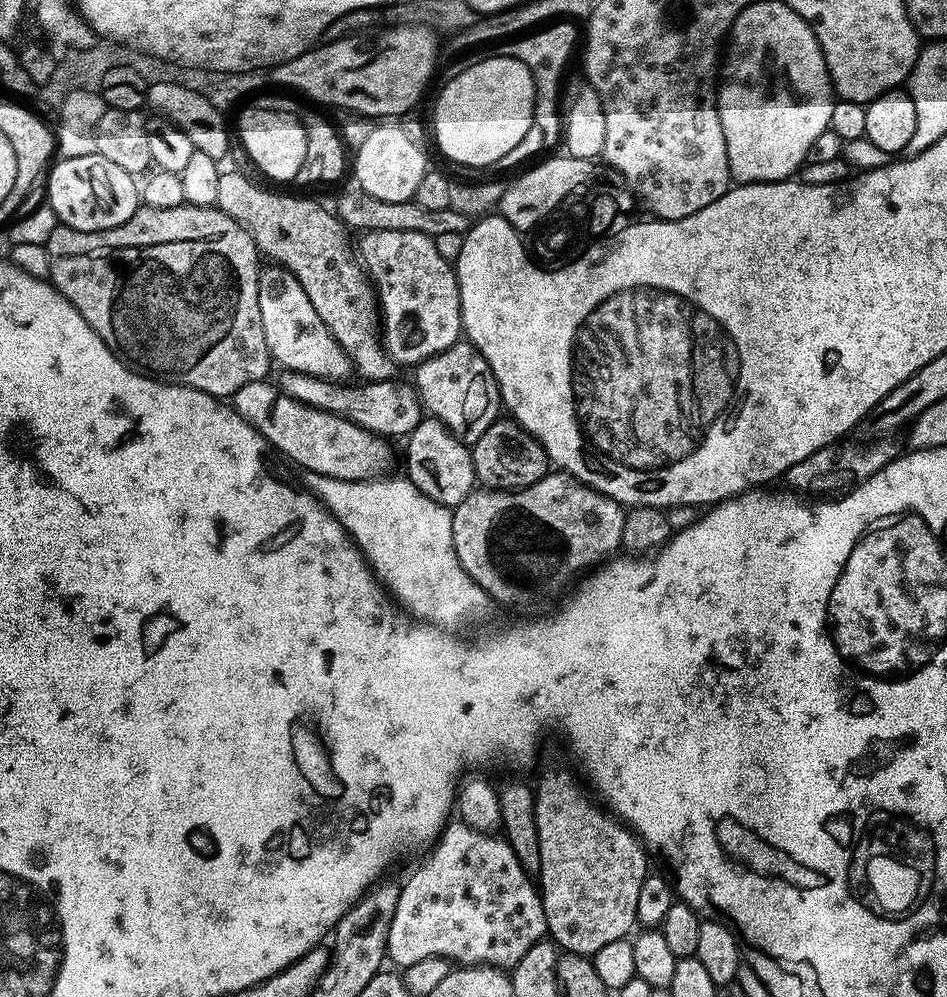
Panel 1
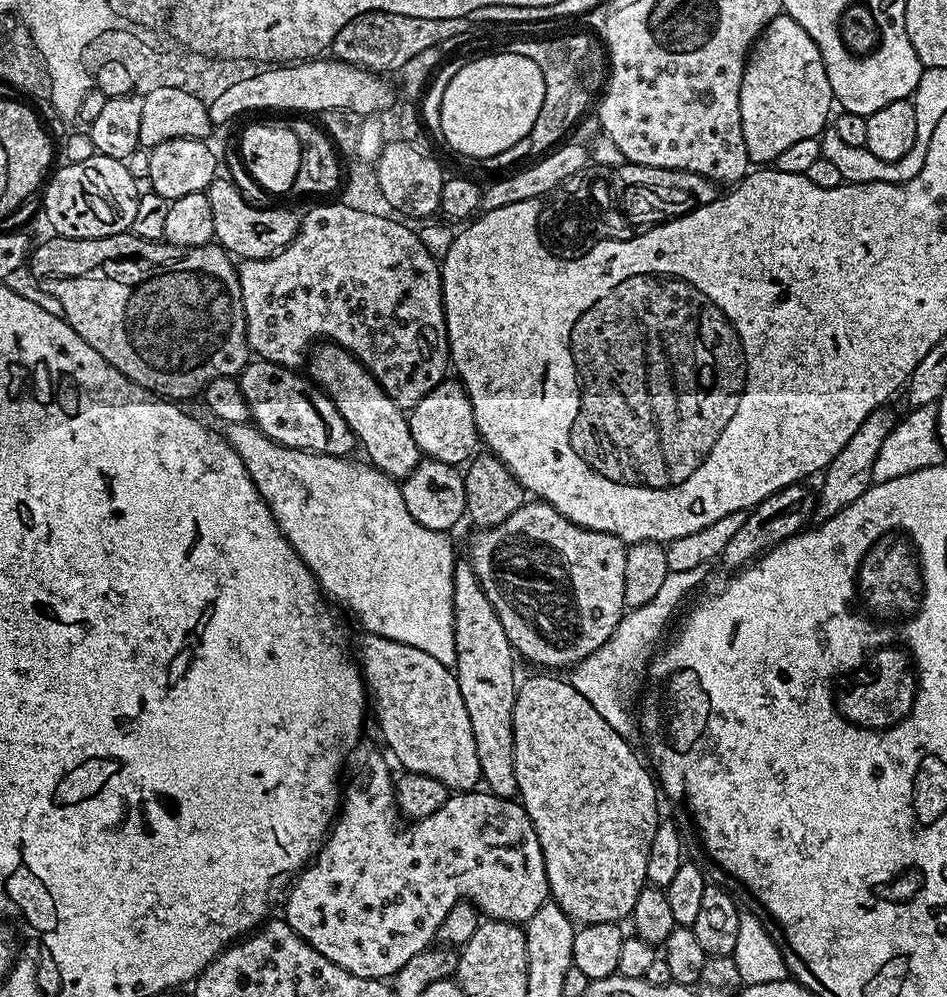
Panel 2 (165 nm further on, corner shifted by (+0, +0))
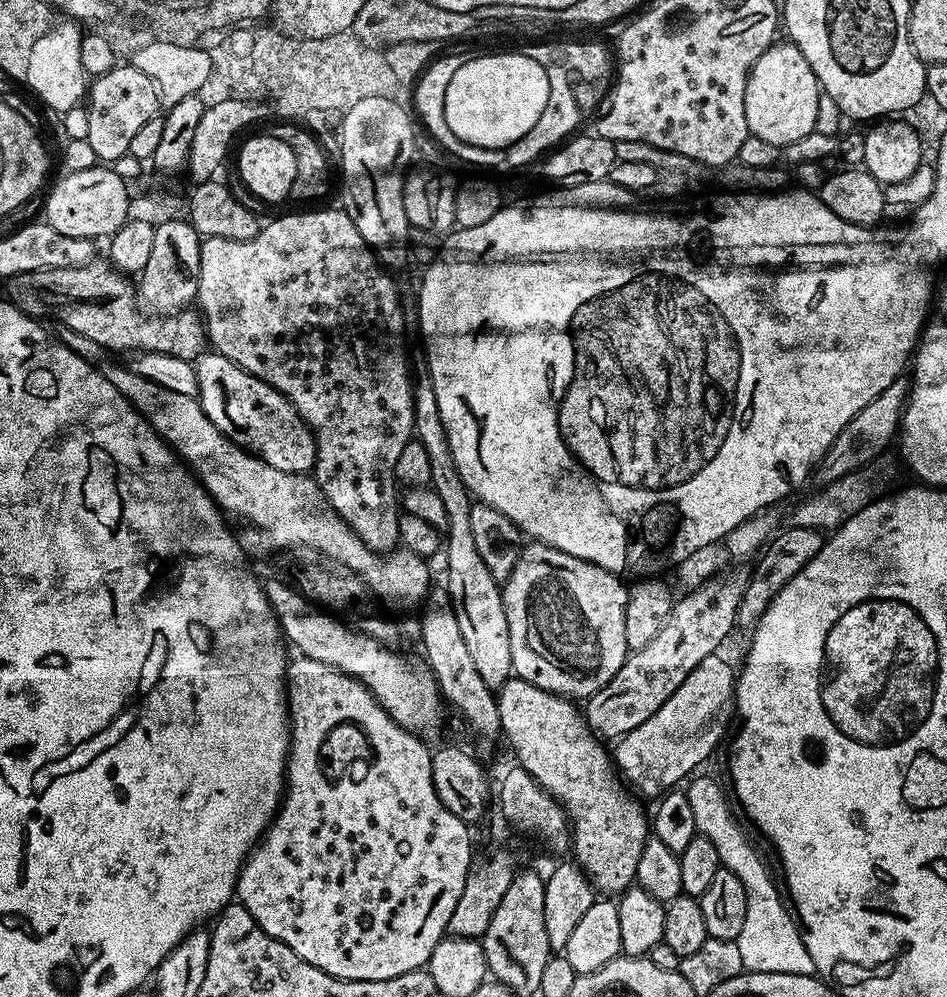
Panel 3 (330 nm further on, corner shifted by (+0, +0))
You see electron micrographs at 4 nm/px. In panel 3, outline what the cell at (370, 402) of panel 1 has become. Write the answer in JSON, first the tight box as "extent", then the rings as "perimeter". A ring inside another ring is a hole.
{"extent":[194,350,316,476],"perimeter":[[[215,350],[205,351],[194,361],[198,380],[198,399],[206,418],[234,441],[239,448],[254,453],[274,470],[299,476],[316,466],[316,439],[307,422],[274,386],[242,370]]]}

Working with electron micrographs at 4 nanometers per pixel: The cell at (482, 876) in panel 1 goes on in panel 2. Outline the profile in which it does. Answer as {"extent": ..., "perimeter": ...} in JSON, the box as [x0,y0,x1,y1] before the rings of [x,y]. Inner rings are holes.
{"extent":[282,742,550,981],"perimeter":[[[364,742],[357,743],[356,747],[352,749],[350,753],[350,759],[346,764],[346,783],[342,788],[342,803],[338,809],[338,815],[335,820],[332,821],[332,827],[329,828],[327,836],[324,838],[323,844],[320,846],[319,852],[313,855],[310,863],[291,881],[290,887],[286,892],[286,899],[283,901],[284,912],[282,912],[283,919],[287,920],[288,924],[296,933],[303,938],[307,944],[314,946],[314,950],[318,950],[318,954],[322,954],[326,958],[330,958],[330,962],[334,962],[338,966],[342,966],[342,970],[346,970],[350,974],[358,974],[358,978],[364,979],[374,979],[383,981],[385,978],[395,977],[398,970],[402,970],[402,966],[406,966],[406,962],[410,962],[410,958],[414,958],[414,954],[424,951],[425,948],[429,947],[436,939],[436,931],[439,926],[442,925],[444,915],[454,906],[459,900],[471,901],[479,909],[481,913],[487,919],[490,920],[505,920],[511,924],[525,925],[528,923],[530,918],[534,918],[534,910],[538,910],[538,906],[549,903],[550,897],[548,895],[548,879],[546,878],[546,862],[542,858],[542,846],[538,842],[538,834],[534,830],[534,822],[530,822],[530,818],[526,814],[524,805],[517,802],[515,799],[506,796],[496,796],[493,792],[487,790],[473,790],[471,792],[462,792],[459,794],[449,795],[448,801],[442,805],[437,812],[430,814],[426,818],[421,820],[413,820],[411,822],[405,823],[405,828],[400,828],[400,823],[402,823],[402,817],[396,807],[396,786],[394,783],[394,772],[388,769],[389,761],[386,759],[385,753],[379,752],[376,748],[367,748]]]}

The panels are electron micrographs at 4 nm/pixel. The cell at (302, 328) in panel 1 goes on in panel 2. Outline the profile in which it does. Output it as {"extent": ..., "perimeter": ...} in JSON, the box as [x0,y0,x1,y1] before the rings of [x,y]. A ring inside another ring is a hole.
{"extent":[306,342,422,482],"perimeter":[[[320,342],[311,349],[306,367],[307,375],[316,387],[327,394],[329,400],[334,402],[338,414],[346,418],[359,447],[364,447],[364,452],[368,455],[365,456],[367,463],[397,482],[403,481],[404,477],[420,465],[422,454],[414,442],[414,434],[410,434],[405,409],[397,406],[394,398],[390,398],[390,394],[382,390],[371,370],[362,361],[337,344]]]}

